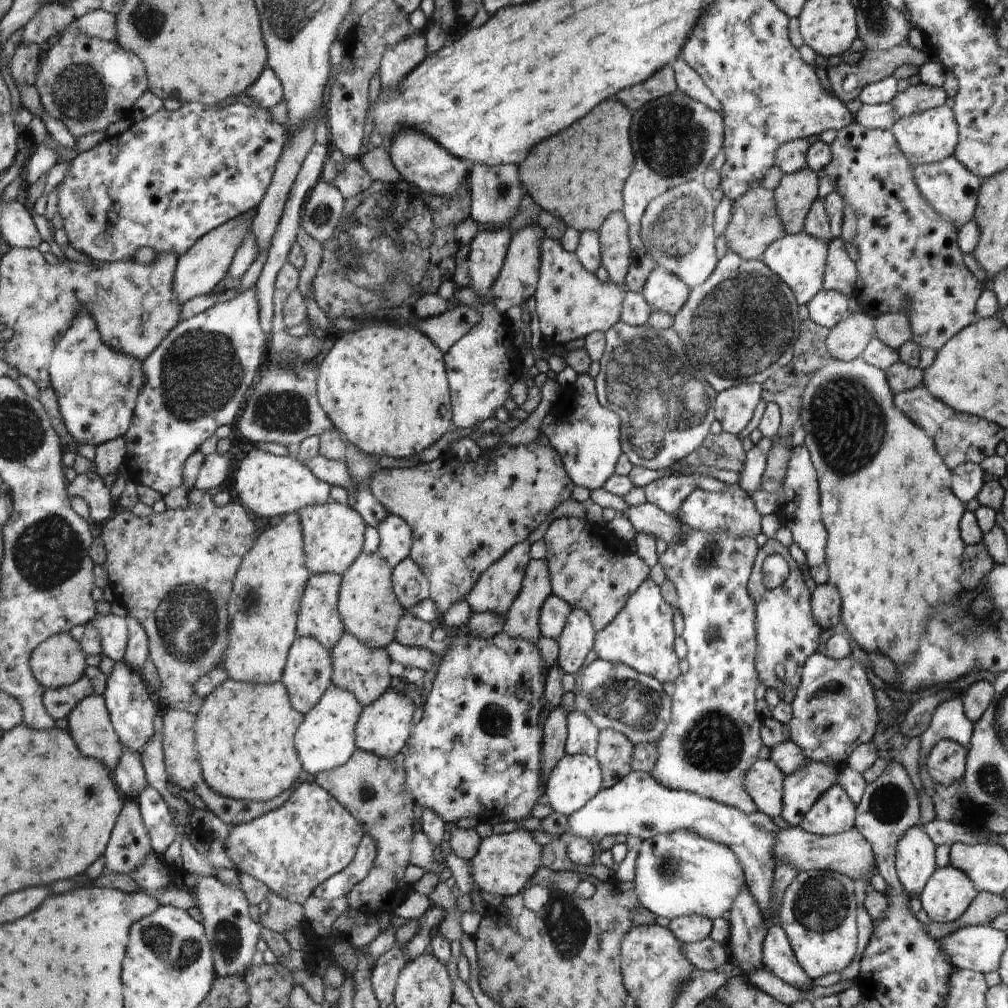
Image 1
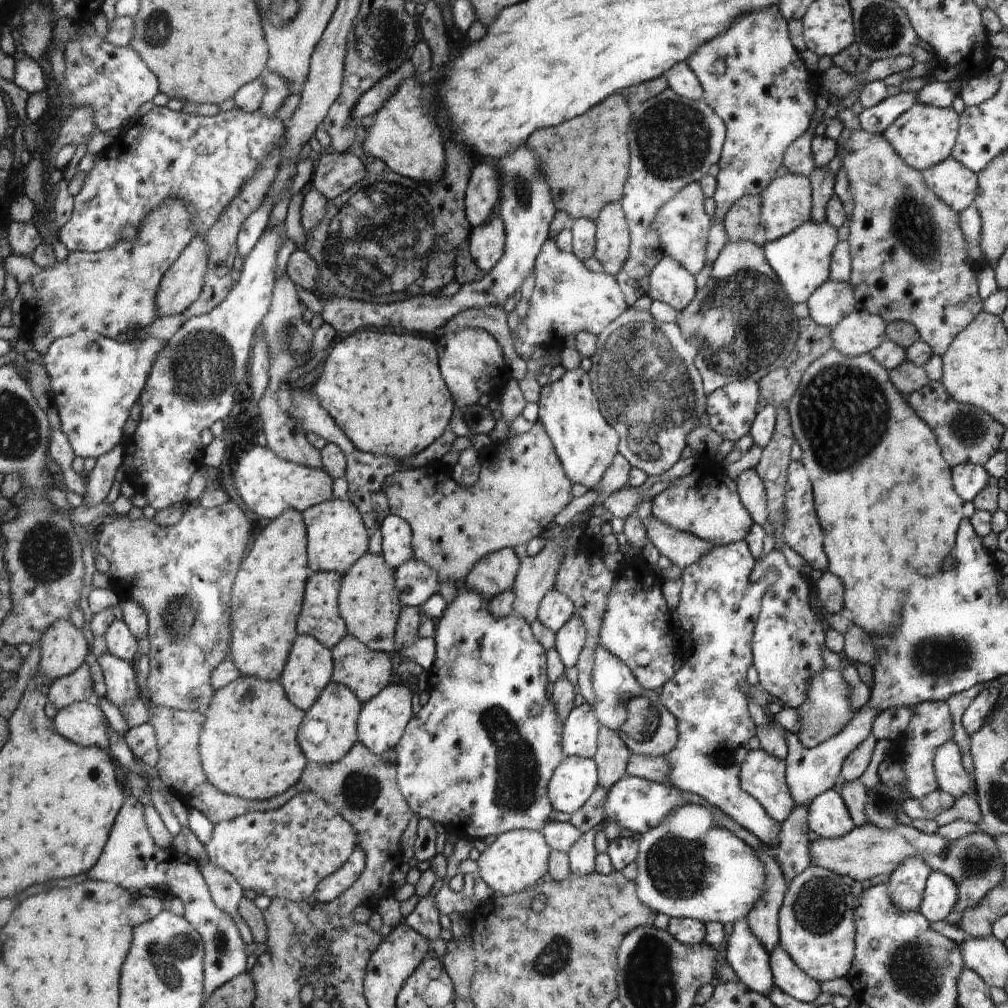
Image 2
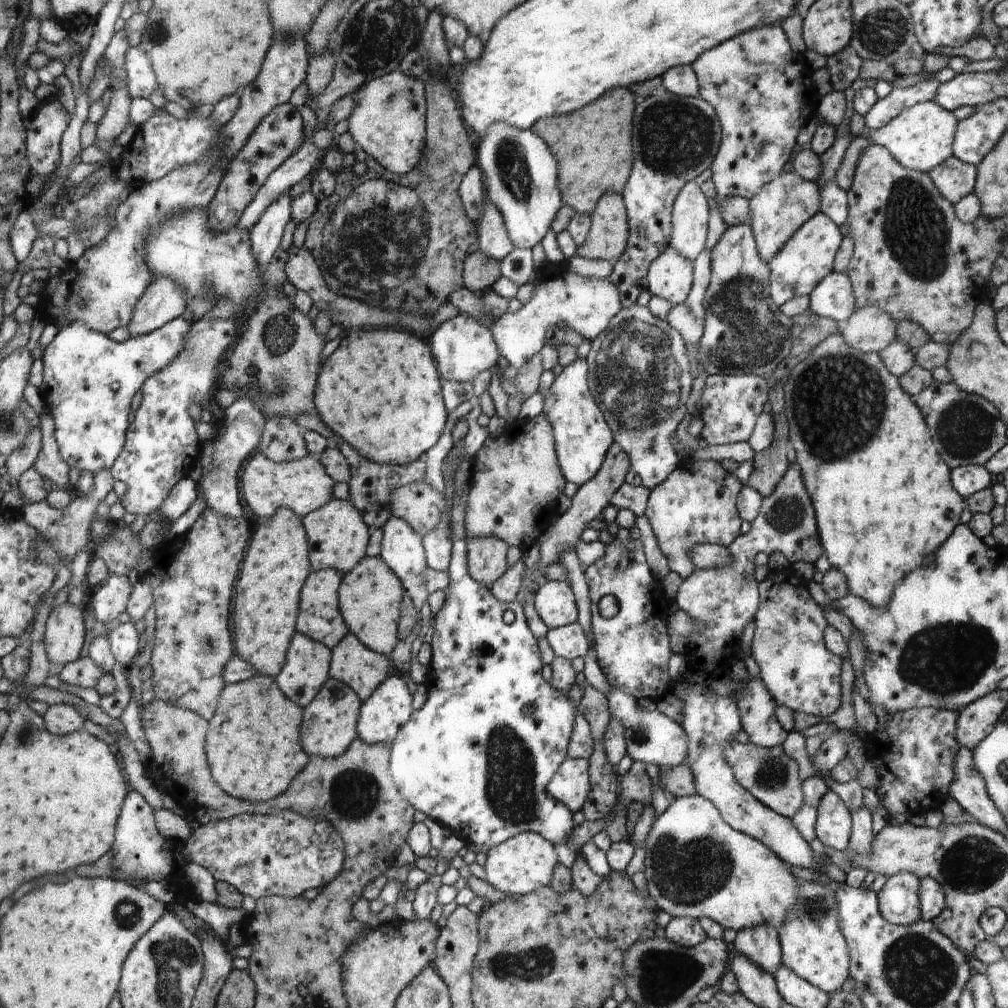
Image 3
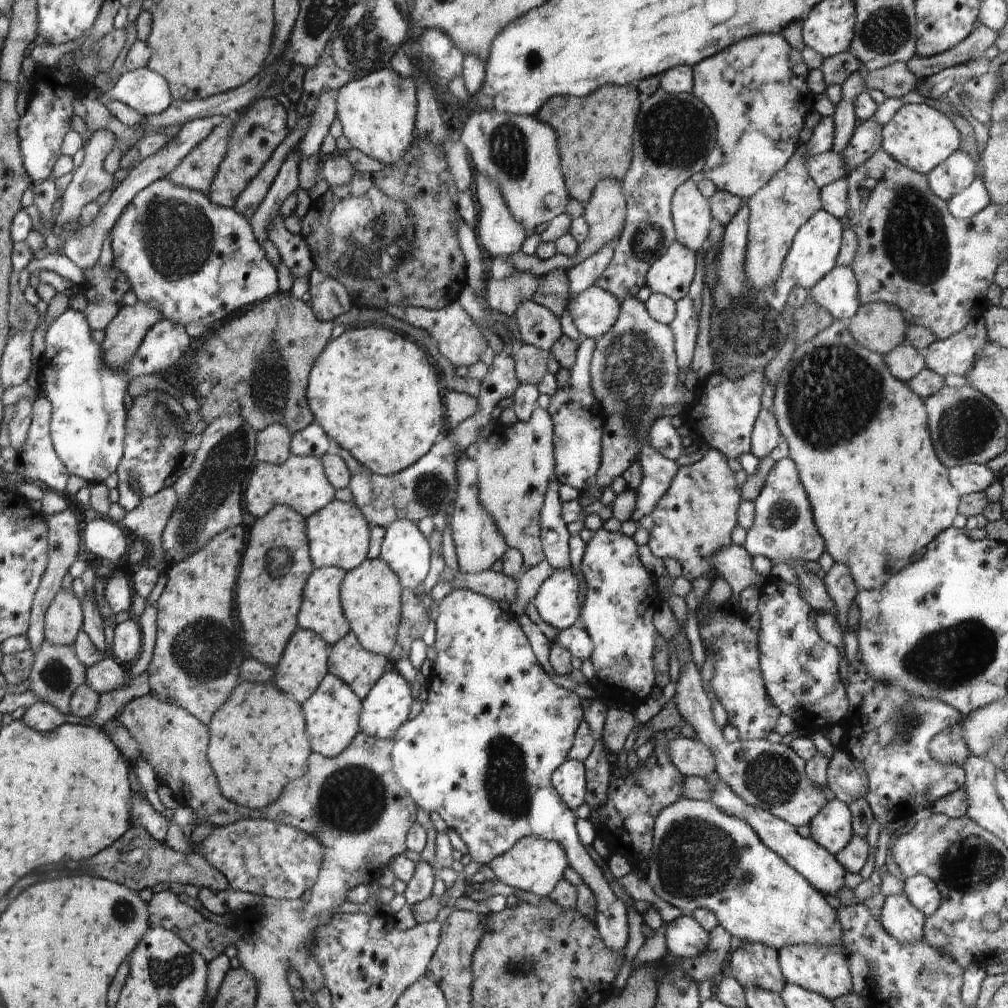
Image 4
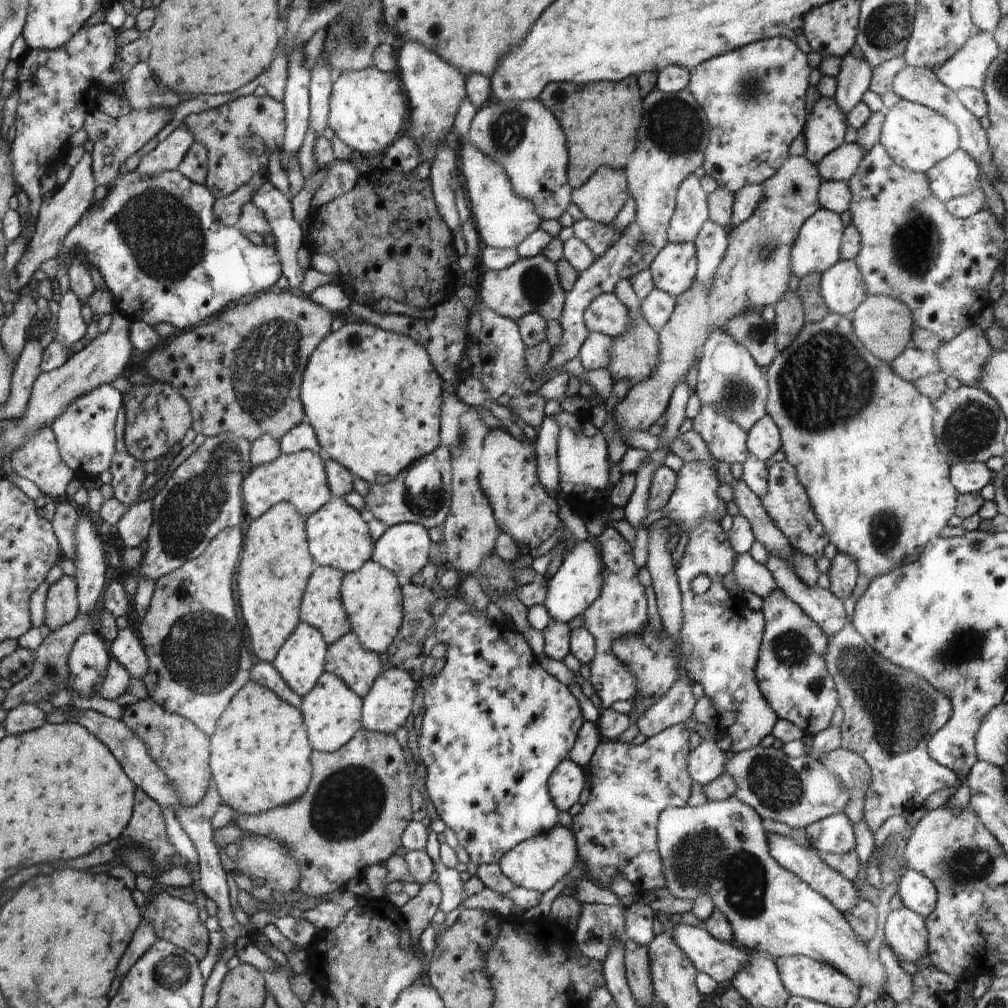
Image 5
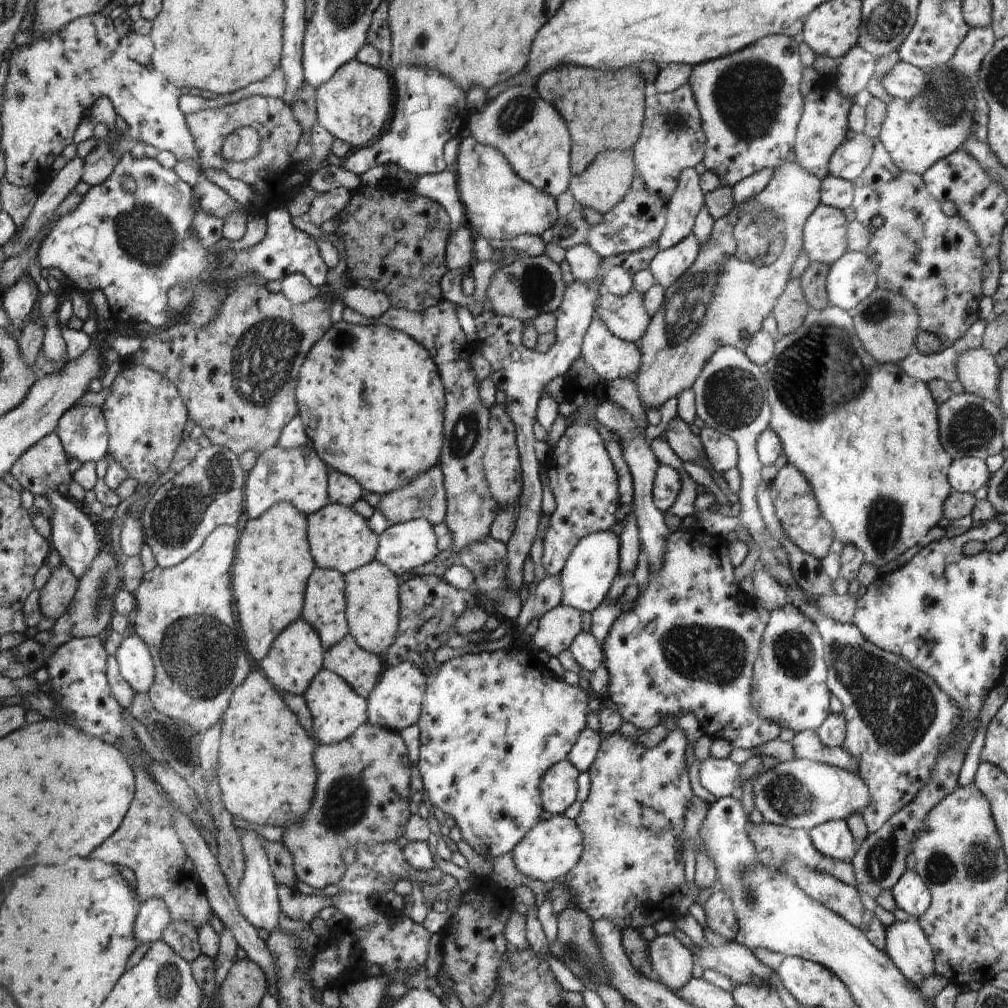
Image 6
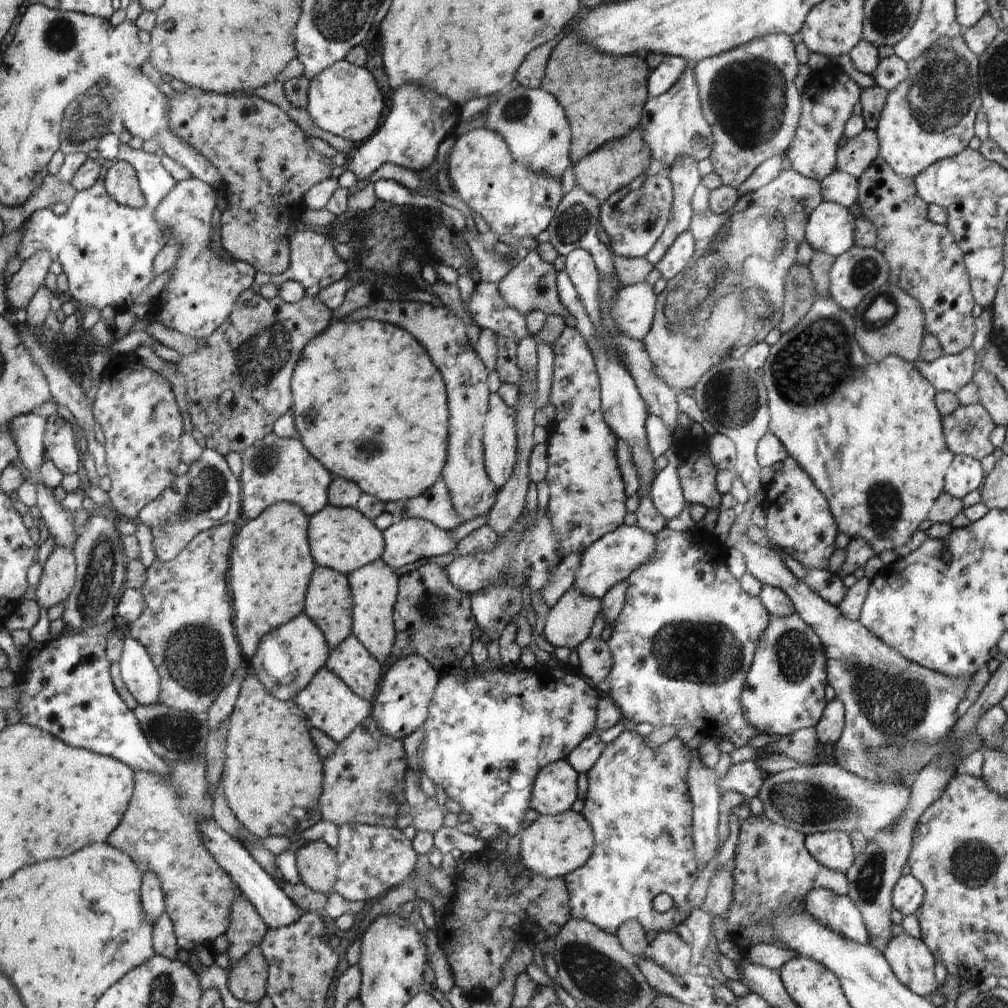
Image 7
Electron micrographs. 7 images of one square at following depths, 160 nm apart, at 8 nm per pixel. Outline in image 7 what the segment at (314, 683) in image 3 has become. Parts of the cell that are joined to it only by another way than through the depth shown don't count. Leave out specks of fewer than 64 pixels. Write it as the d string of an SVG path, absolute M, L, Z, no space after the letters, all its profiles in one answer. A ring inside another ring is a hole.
M300 614L260 639L256 654L250 659L255 675L281 701L289 701L308 686L312 677L330 658L322 631L306 614Z

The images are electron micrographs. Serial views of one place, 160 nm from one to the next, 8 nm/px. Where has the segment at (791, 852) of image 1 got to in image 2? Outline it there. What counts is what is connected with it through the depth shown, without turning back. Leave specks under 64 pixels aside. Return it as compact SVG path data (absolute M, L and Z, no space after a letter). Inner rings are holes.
M876 825L854 827L848 834L835 839L820 837L811 844L812 864L831 870L855 881L870 880L874 876L888 878L906 859L922 858L932 871L946 873L958 886L959 900L946 922L957 927L966 911L976 908L988 892L1005 880L1005 862L998 841L984 831L971 832L958 840L948 840L938 833L924 833L912 825L896 825L887 829Z

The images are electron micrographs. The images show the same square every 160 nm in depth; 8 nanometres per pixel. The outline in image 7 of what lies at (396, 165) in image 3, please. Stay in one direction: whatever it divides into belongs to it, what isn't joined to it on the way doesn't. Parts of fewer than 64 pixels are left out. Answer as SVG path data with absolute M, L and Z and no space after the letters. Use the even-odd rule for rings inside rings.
M344 59L309 79L308 111L312 122L323 131L355 142L364 142L378 131L378 120L384 108L384 98L373 74L366 67Z

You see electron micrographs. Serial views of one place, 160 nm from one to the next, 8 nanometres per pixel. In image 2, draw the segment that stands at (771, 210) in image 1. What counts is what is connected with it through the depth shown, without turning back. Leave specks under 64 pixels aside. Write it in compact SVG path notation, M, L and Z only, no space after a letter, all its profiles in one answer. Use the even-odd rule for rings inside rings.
M744 195L725 215L723 226L729 240L749 240L764 247L766 228L761 216L761 195Z

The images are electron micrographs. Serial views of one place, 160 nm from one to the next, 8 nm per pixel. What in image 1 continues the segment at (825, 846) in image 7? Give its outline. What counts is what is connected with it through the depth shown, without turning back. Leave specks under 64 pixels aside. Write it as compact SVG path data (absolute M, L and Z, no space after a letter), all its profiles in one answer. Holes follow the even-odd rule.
M836 784L820 795L799 826L820 836L837 835L854 828L855 814L855 804L844 789Z

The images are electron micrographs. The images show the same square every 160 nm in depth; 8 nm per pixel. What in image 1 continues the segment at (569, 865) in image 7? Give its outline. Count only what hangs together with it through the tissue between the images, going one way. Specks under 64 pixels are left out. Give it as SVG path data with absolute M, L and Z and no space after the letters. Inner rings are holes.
M518 828L506 834L494 834L481 839L477 853L470 859L472 861L472 878L478 884L479 890L509 897L518 895L526 886L530 878L534 878L543 862L540 862L543 850L540 844L532 838L530 831Z

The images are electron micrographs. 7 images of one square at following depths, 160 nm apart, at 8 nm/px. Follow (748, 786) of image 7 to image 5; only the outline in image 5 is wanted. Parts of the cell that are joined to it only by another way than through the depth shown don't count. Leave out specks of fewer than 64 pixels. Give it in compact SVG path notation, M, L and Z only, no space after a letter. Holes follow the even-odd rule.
M717 722L713 724L714 727L711 730L713 735L706 740L703 739L687 758L687 768L691 769L692 780L702 786L718 779L727 770L726 752L718 748L717 744L719 734Z

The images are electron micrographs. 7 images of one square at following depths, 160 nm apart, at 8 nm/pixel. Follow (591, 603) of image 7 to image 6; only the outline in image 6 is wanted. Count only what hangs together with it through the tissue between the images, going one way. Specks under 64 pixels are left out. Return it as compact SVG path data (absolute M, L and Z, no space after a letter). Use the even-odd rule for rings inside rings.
M562 604L545 612L529 648L535 652L545 650L550 657L557 657L563 650L568 650L576 635L582 632L582 613Z

